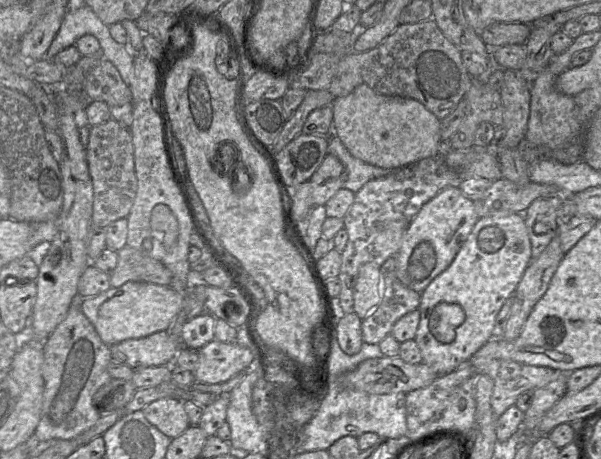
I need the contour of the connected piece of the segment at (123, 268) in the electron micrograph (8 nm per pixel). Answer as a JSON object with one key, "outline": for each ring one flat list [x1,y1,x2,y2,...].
{"outline":[[125,245,118,252,118,263,110,276,111,287,120,287,128,281,170,285,172,272,160,261,142,251]]}

